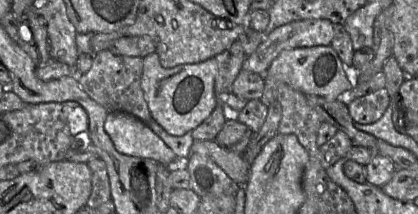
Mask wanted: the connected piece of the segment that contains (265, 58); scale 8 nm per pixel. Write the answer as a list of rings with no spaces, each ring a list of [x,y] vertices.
[[[301,19],[275,28],[242,62],[241,68],[262,78],[271,62],[285,49],[330,46],[333,23],[328,19]]]

